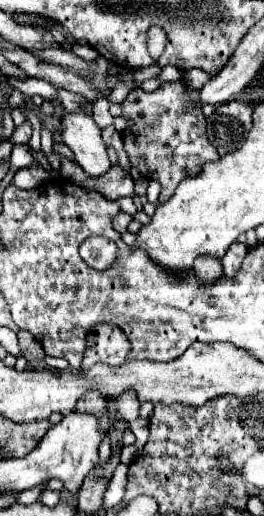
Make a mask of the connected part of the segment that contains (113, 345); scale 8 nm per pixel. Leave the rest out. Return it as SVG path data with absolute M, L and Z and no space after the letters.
M110 323L96 325L88 339L86 339L86 351L84 351L84 363L82 369L90 369L94 363L108 363L108 365L122 365L126 361L126 355L130 351L128 337L120 327Z

